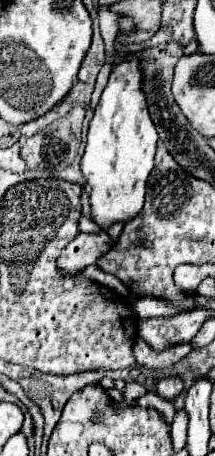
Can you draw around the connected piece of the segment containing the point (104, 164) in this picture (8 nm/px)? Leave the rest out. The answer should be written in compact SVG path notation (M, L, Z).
M137 58L117 64L101 94L95 114L89 124L87 146L81 158L81 172L89 188L91 220L109 230L113 224L127 224L133 220L145 202L147 178L153 170L157 130L149 118L147 102L141 92L141 72L137 72Z

